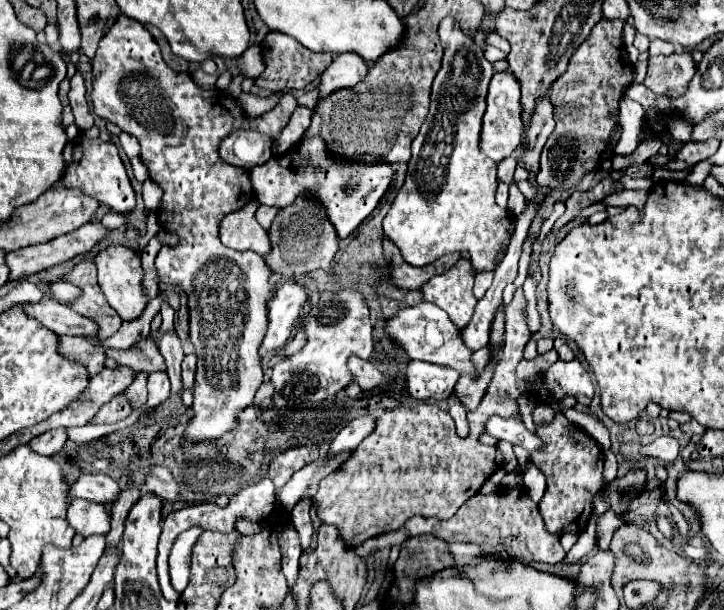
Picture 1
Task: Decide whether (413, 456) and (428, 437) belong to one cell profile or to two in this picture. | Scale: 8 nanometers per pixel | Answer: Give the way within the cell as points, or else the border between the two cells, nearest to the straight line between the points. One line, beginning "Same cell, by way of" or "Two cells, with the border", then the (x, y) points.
Same cell, by way of (414, 448)

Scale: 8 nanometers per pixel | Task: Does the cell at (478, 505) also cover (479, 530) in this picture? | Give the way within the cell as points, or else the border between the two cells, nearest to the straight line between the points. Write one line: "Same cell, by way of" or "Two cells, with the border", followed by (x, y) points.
Same cell, by way of (477, 518)

